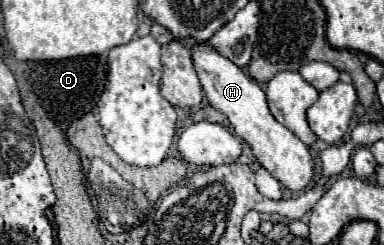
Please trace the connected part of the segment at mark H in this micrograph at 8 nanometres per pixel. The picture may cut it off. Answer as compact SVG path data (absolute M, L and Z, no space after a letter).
M206 42L192 46L192 58L208 102L216 110L220 110L230 120L234 132L242 136L244 142L250 144L262 168L266 168L282 186L286 186L292 192L302 192L306 186L310 186L312 178L316 176L314 158L308 146L270 114L266 104L266 94L262 92L262 88L242 68L222 58Z

